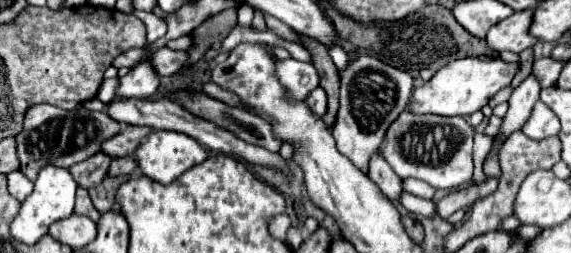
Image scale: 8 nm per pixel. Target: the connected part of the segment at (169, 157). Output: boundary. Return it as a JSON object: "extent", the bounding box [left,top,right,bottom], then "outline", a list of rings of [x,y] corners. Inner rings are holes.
{"extent":[134,131,208,185],"outline":[[[154,131],[154,133],[148,135],[148,139],[144,143],[140,143],[134,157],[138,159],[142,175],[166,185],[166,183],[172,183],[174,179],[178,179],[190,167],[206,161],[208,153],[202,149],[202,145],[198,141],[194,141],[192,137],[188,137],[184,133],[178,133],[178,131]]]}

